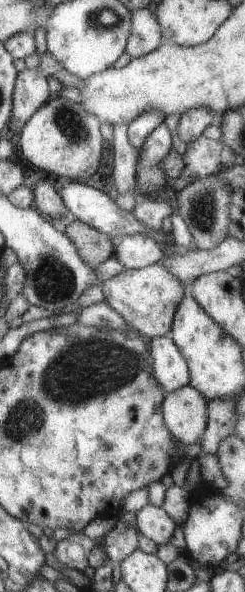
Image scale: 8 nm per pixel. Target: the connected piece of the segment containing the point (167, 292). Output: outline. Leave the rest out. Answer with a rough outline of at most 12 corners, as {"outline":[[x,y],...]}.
{"outline":[[160,262],[103,281],[149,339],[169,334],[188,288]]}

